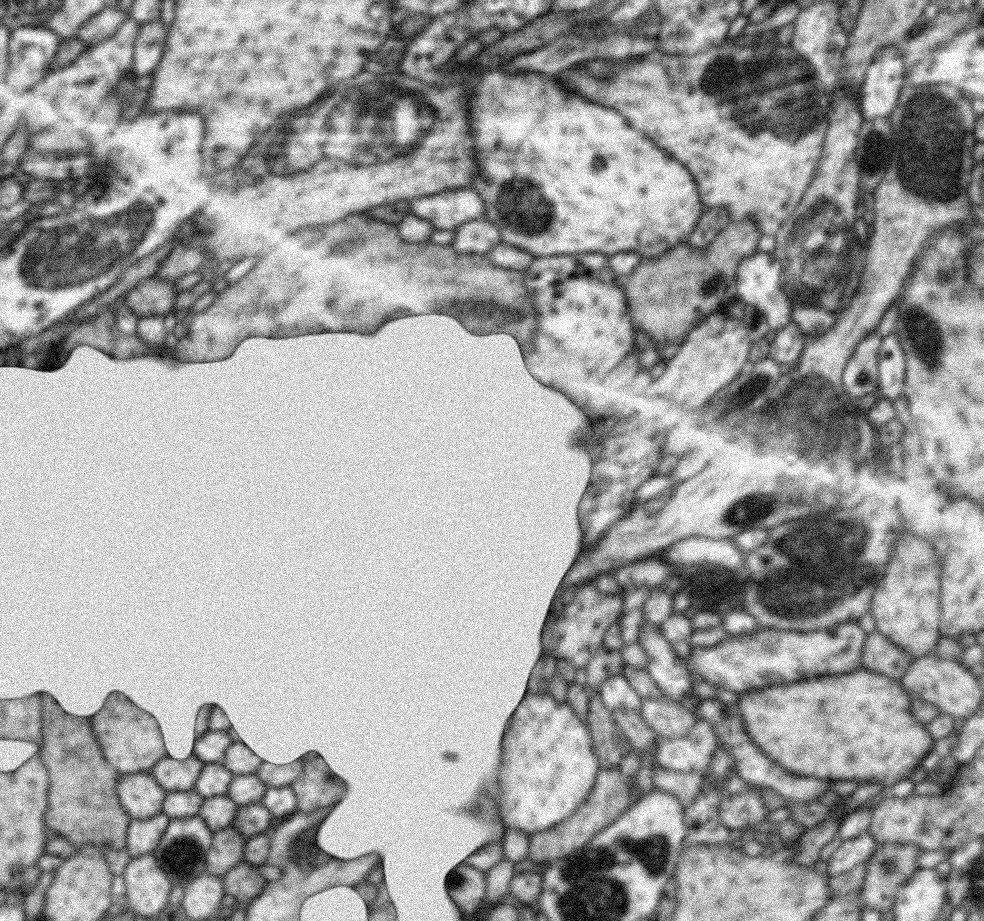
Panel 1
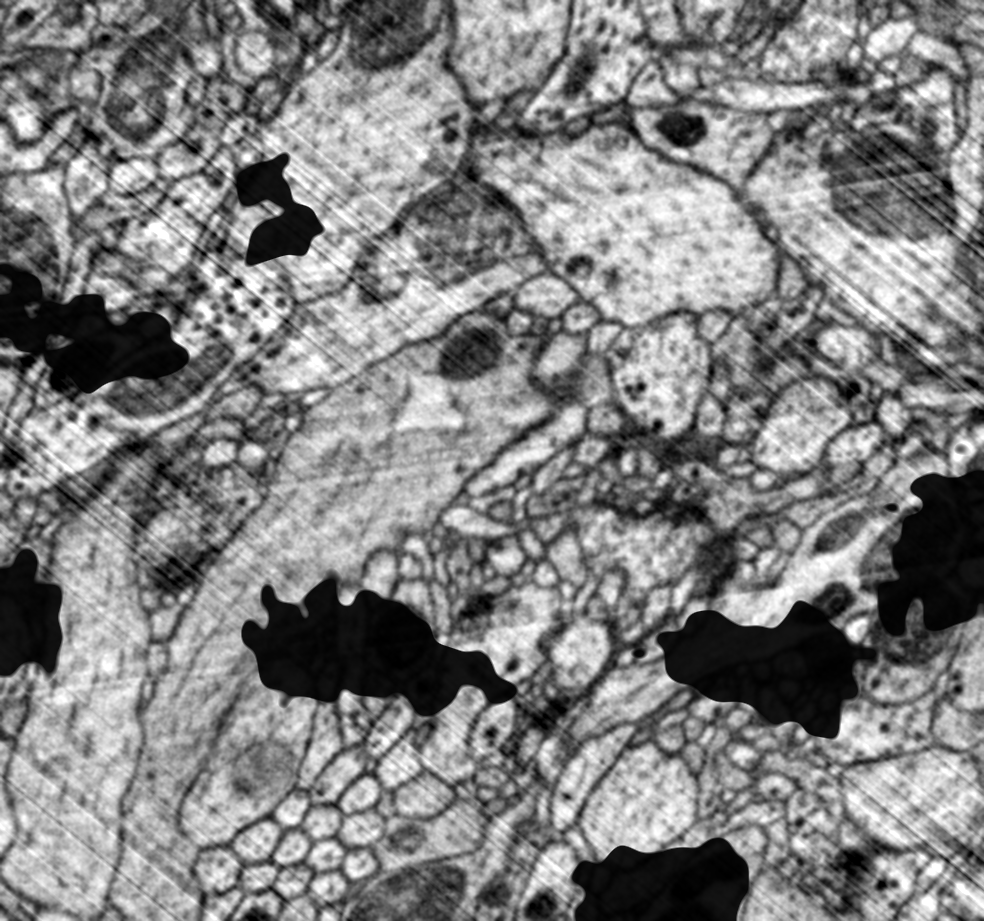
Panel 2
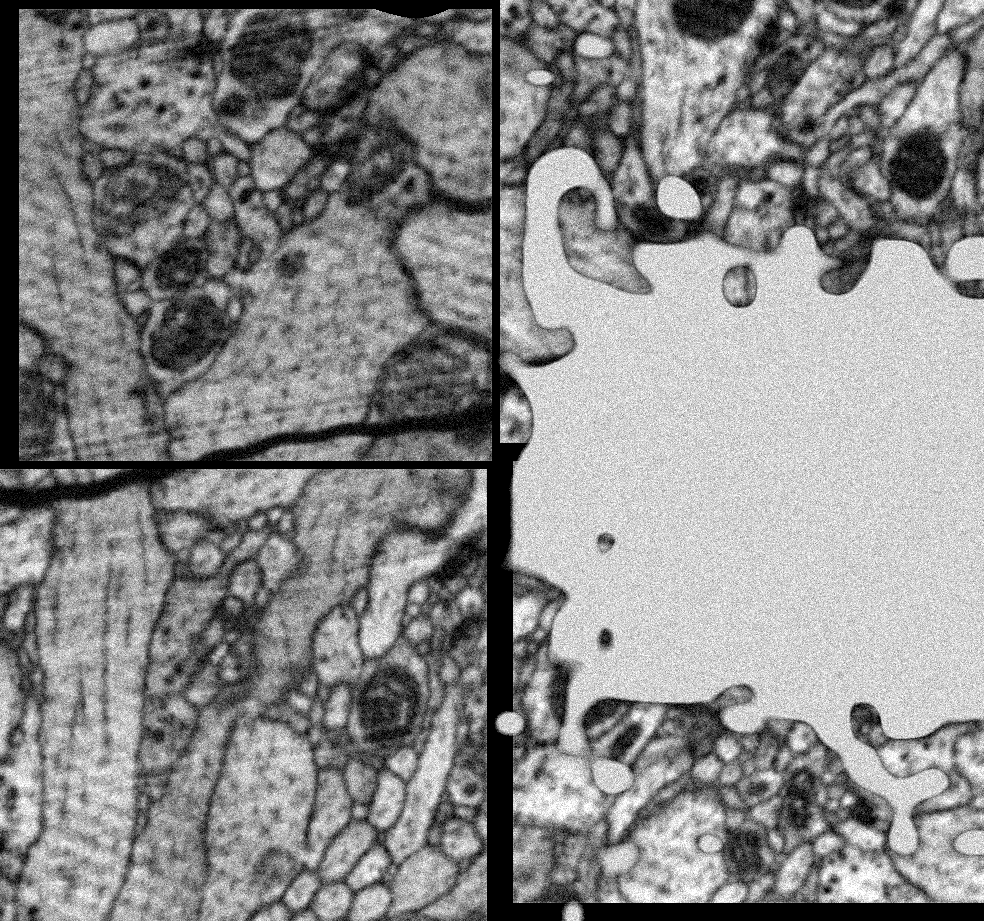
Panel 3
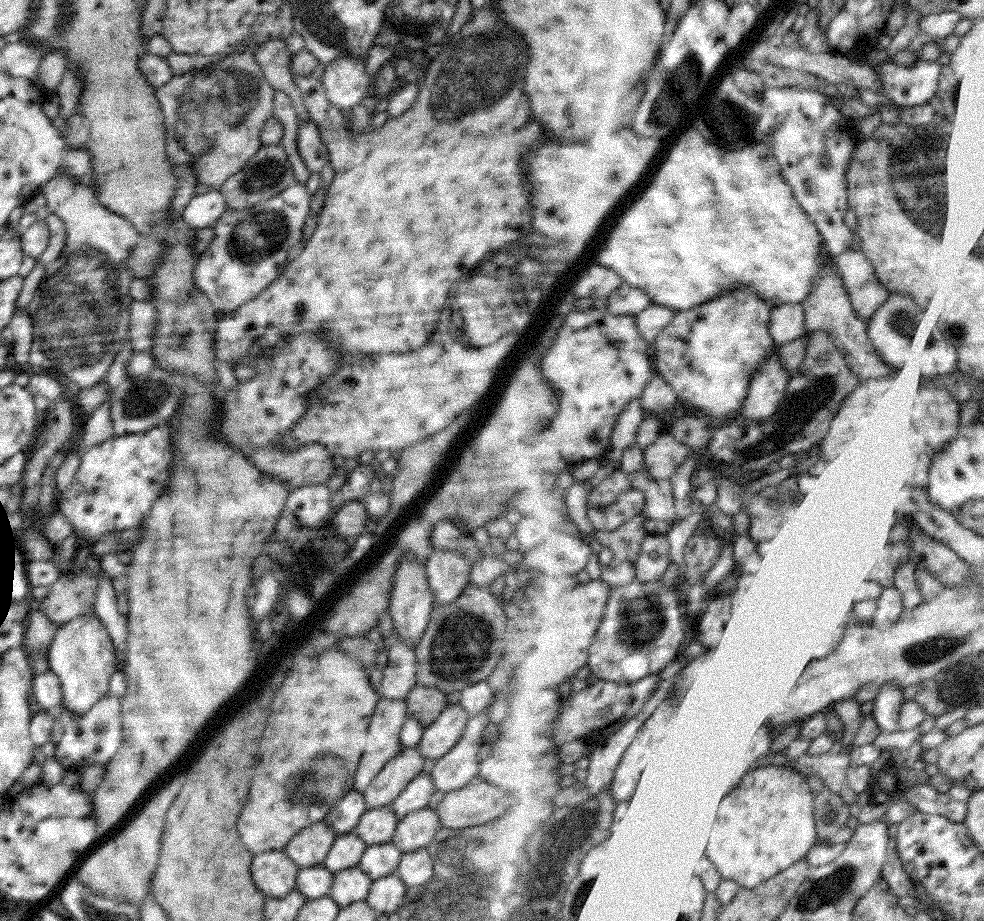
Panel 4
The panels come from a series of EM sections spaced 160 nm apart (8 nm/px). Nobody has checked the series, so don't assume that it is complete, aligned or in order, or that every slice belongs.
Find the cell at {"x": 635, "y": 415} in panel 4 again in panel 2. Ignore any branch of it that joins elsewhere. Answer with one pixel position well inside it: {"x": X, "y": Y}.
{"x": 544, "y": 478}

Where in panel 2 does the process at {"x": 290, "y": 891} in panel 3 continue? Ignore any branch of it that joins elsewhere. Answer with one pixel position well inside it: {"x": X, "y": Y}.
{"x": 291, "y": 811}

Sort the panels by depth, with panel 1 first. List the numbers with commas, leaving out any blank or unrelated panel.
1, 2, 4, 3

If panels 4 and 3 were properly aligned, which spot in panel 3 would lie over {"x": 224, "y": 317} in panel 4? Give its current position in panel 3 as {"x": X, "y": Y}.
{"x": 163, "y": 418}

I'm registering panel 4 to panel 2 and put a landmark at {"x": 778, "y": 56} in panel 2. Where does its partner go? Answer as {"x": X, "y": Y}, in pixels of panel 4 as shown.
{"x": 824, "y": 44}

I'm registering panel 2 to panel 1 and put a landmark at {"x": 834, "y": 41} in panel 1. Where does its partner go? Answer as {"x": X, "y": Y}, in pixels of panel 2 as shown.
{"x": 951, "y": 134}

